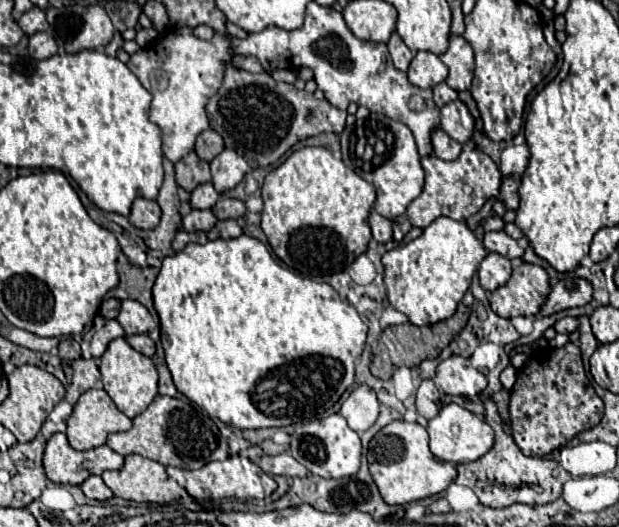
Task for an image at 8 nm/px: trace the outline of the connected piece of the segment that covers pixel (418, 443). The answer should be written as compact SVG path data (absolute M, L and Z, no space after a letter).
M392 421L382 427L368 447L368 465L382 499L388 505L402 505L442 493L456 479L456 465L436 459L428 449L428 433L418 423Z

